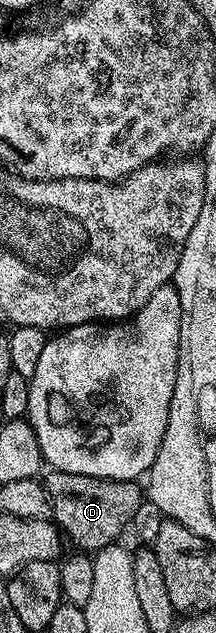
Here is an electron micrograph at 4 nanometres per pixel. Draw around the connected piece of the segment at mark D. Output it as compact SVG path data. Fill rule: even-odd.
M51 470L42 477L41 483L47 492L50 515L60 533L79 547L76 549L87 554L94 554L100 548L116 543L119 535L126 530L127 523L145 504L144 489L133 480L98 480L85 474Z

